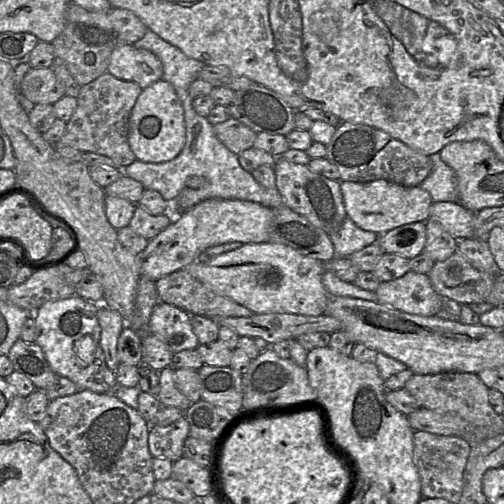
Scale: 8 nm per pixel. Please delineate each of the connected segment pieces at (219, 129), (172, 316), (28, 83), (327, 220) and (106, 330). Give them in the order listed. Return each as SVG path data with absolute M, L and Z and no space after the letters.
M231 117L222 123L213 125L213 130L220 142L236 155L253 147L257 137L256 132Z
M163 302L154 307L147 332L158 337L173 354L200 345L193 332L191 315Z
M50 67L32 68L20 84L20 93L33 104L53 105L65 96L63 84Z
M276 157L273 169L276 175L276 189L284 198L286 206L327 234L342 225L347 214L340 181L328 179L311 171L307 165L293 163L281 157Z
M98 305L97 319L101 329L100 346L103 349L107 367L115 372L119 365L117 341L126 323L117 311L105 305Z

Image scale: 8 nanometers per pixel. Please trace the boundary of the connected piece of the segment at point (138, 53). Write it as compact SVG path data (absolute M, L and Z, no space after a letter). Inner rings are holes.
M126 44L113 50L107 72L118 79L135 82L144 89L162 79L163 64L151 51L135 47L132 44Z

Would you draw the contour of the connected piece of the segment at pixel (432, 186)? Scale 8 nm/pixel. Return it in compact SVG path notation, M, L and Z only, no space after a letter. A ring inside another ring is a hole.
M439 153L429 155L432 172L419 185L428 191L432 201L458 202L457 176L452 168L442 161Z

